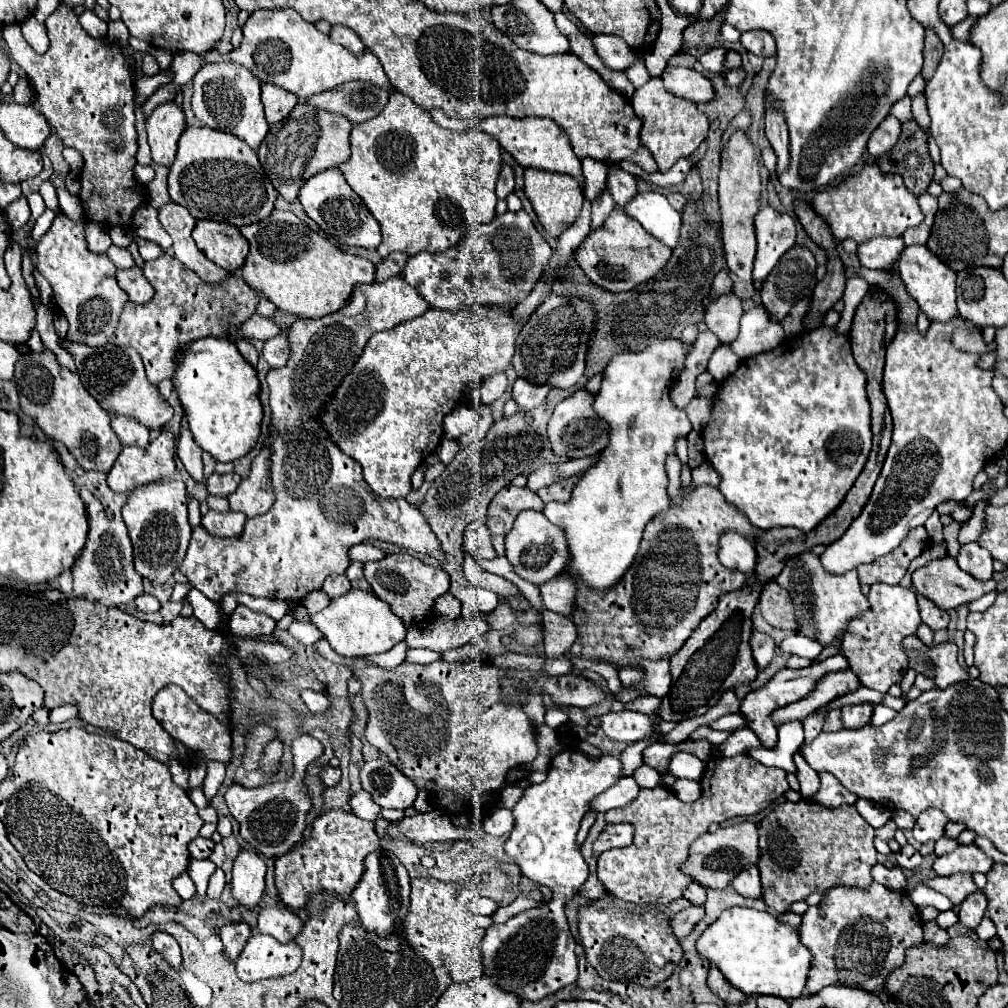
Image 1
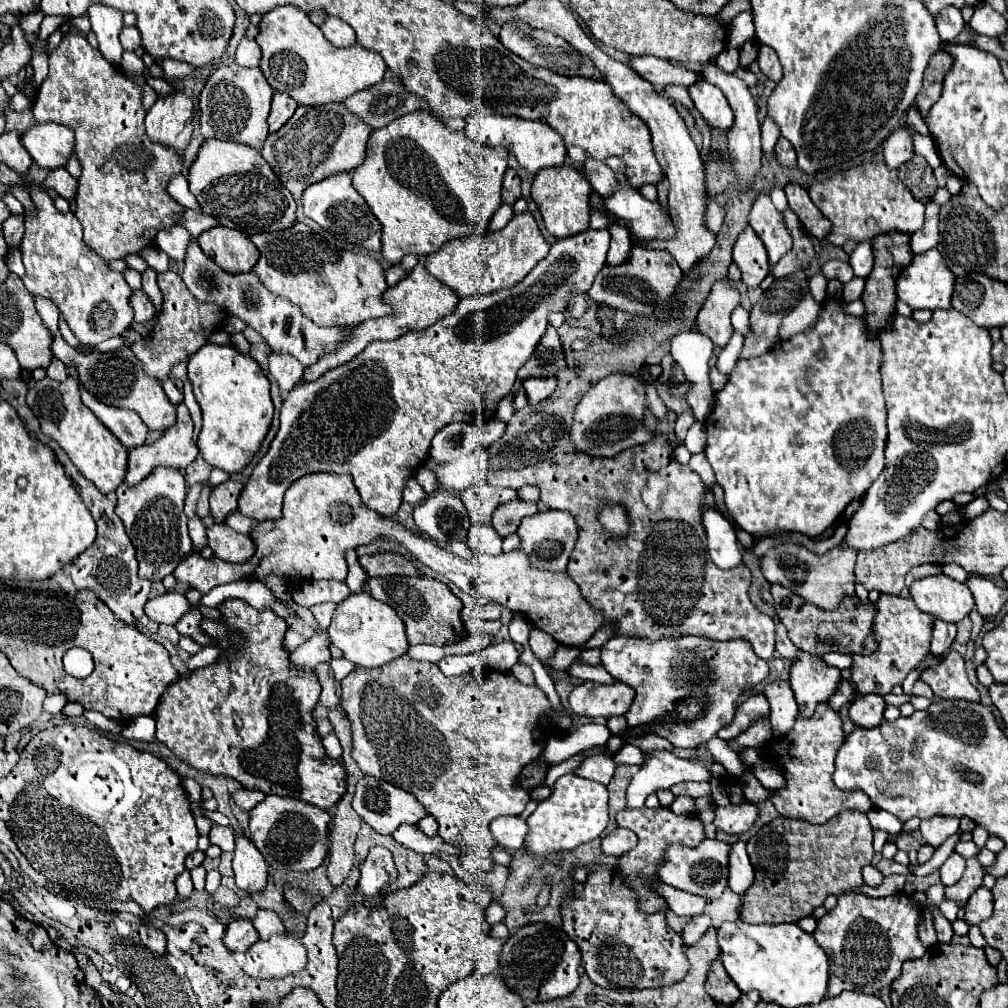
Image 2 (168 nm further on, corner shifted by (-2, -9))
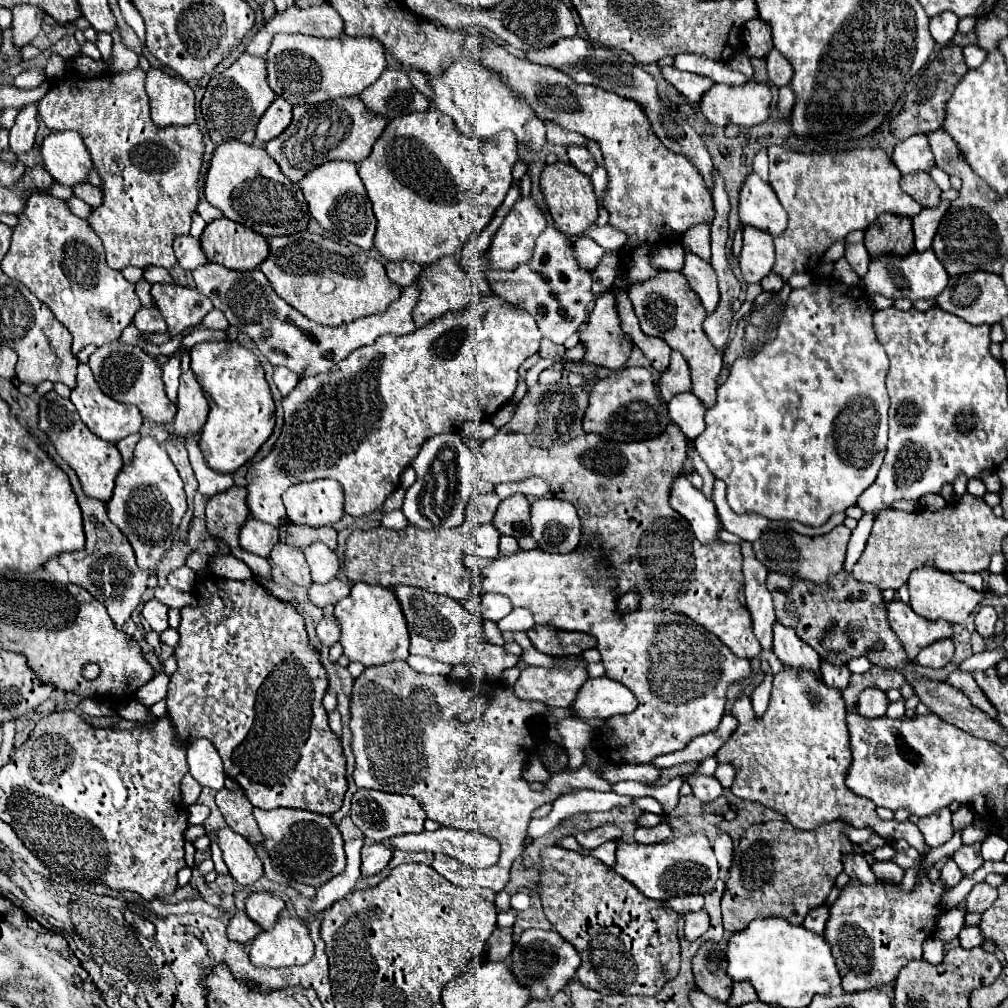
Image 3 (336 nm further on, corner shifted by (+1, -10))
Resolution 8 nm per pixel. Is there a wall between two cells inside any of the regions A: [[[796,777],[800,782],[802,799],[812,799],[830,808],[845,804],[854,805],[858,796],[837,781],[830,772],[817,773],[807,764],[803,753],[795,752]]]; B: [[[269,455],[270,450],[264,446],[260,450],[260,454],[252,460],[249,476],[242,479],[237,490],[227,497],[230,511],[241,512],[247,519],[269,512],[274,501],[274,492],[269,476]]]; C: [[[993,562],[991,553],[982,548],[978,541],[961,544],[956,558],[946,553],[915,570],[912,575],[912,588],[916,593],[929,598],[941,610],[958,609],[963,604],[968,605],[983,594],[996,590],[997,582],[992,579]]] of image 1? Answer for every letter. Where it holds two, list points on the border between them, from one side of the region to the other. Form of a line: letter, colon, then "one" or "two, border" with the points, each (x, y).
A: two, border (819, 773), (820, 785), (812, 798)
B: one
C: two, border (956, 558), (956, 563), (978, 580), (991, 579)

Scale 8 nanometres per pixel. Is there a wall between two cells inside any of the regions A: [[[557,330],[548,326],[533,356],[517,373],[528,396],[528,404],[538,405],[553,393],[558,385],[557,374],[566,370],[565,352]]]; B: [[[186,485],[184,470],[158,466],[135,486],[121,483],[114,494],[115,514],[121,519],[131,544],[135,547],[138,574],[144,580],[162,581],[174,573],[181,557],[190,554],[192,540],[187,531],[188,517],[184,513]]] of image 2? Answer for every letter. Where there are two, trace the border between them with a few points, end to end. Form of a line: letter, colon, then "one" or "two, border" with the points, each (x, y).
A: two, border (555, 376), (533, 376), (522, 381)
B: one

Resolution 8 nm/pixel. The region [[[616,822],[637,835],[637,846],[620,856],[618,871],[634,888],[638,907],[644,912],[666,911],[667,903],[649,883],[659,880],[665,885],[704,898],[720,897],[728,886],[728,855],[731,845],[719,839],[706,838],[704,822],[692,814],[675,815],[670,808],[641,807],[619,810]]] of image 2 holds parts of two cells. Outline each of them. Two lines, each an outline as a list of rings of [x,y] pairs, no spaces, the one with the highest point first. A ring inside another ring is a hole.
[[[641,807],[641,808],[625,808],[619,810],[616,815],[616,822],[621,828],[627,828],[637,835],[637,846],[631,849],[625,855],[620,856],[618,862],[618,871],[623,880],[630,883],[634,888],[636,898],[638,898],[638,907],[644,912],[666,911],[667,903],[662,896],[657,895],[649,883],[658,880],[656,876],[656,867],[661,866],[664,862],[666,847],[673,843],[682,843],[682,845],[696,846],[706,839],[706,833],[703,830],[704,822],[698,816],[692,814],[675,815],[670,808]]]
[[[706,838],[699,845],[688,846],[673,843],[666,847],[664,862],[656,867],[656,876],[661,883],[704,898],[720,897],[728,886],[728,855],[731,845],[719,839]]]

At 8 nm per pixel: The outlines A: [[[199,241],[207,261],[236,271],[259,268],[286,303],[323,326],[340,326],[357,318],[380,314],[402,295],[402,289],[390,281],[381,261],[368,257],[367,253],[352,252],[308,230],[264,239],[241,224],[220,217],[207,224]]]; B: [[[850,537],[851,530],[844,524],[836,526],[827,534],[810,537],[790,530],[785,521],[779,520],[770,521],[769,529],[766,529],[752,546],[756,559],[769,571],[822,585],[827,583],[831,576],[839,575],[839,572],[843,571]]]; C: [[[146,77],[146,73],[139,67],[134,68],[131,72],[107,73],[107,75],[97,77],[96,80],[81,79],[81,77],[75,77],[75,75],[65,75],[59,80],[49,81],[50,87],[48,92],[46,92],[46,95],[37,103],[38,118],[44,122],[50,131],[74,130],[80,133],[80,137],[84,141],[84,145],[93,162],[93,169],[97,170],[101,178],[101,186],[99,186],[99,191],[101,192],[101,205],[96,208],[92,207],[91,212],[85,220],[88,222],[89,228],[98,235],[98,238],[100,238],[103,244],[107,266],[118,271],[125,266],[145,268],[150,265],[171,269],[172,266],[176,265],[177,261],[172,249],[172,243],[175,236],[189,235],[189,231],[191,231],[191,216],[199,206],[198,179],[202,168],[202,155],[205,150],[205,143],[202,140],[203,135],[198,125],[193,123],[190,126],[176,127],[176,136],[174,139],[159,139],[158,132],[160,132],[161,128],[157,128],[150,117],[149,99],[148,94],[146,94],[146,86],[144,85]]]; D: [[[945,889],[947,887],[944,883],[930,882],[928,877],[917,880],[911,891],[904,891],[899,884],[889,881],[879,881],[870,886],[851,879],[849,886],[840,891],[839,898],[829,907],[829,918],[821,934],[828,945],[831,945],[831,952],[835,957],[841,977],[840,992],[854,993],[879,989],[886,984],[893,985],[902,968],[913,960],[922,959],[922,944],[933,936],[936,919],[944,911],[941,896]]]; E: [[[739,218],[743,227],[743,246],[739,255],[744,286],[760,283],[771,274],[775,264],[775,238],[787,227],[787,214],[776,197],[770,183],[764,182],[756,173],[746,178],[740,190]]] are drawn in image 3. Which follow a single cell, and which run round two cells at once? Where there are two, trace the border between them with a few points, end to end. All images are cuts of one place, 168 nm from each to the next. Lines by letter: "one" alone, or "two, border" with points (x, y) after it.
A: two, border (267, 239), (268, 253), (259, 264), (259, 267)
B: one
C: one
D: one
E: two, border (742, 226), (747, 224), (766, 232), (774, 238)

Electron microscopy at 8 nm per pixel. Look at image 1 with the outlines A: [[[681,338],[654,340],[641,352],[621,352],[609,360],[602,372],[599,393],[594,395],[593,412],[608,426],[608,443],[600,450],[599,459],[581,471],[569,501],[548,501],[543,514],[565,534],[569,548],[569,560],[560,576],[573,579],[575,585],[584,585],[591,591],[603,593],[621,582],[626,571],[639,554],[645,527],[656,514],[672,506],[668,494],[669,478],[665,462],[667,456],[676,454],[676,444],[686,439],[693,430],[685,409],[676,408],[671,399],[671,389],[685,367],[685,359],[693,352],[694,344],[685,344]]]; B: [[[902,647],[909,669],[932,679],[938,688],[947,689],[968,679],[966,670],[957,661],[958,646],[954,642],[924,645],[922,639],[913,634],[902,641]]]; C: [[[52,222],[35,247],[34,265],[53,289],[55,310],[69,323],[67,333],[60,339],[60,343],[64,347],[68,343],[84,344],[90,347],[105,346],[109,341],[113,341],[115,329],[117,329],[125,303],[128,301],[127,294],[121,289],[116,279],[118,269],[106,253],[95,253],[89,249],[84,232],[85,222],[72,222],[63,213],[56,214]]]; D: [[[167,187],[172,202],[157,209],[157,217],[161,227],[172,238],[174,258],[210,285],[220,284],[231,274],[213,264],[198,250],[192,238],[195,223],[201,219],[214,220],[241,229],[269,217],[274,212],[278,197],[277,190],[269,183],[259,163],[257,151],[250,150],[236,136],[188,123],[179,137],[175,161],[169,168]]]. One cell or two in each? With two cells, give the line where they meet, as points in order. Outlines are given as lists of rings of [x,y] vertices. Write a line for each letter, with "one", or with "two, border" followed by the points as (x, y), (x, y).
A: one
B: one
C: one
D: two, border (172, 201), (182, 205), (197, 220)

